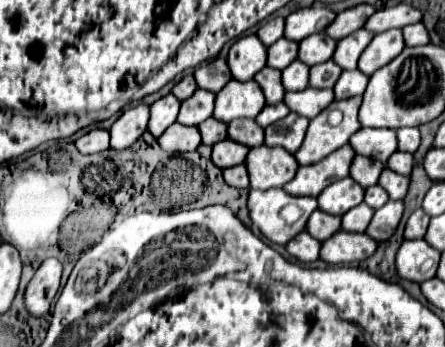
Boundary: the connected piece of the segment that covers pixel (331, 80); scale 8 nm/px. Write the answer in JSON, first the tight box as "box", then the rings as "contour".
{"box":[308,60,340,88],"contour":[[[332,60],[324,62],[324,64],[316,64],[310,68],[310,80],[308,86],[310,88],[332,88],[340,76],[340,66],[336,66]]]}

